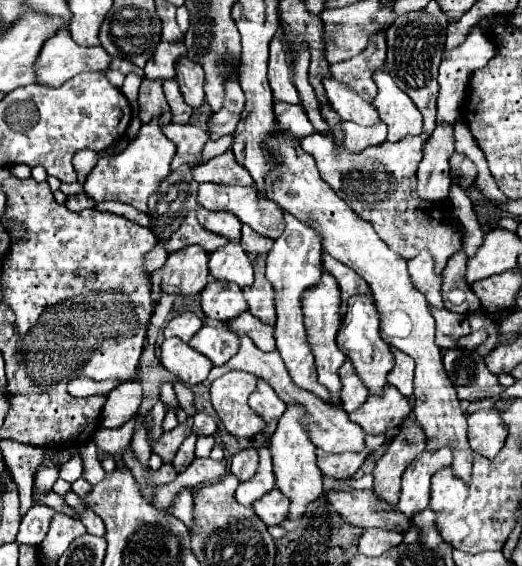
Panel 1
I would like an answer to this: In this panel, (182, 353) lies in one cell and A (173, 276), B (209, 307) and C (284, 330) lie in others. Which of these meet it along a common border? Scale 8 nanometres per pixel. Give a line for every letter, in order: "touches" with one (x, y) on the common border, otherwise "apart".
A: apart
B: apart
C: apart

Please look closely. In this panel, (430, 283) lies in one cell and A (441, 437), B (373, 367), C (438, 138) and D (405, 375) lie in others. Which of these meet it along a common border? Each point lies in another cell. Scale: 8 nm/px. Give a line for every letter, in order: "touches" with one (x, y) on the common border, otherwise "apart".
A: touches (415, 285)
B: apart
C: apart
D: apart

